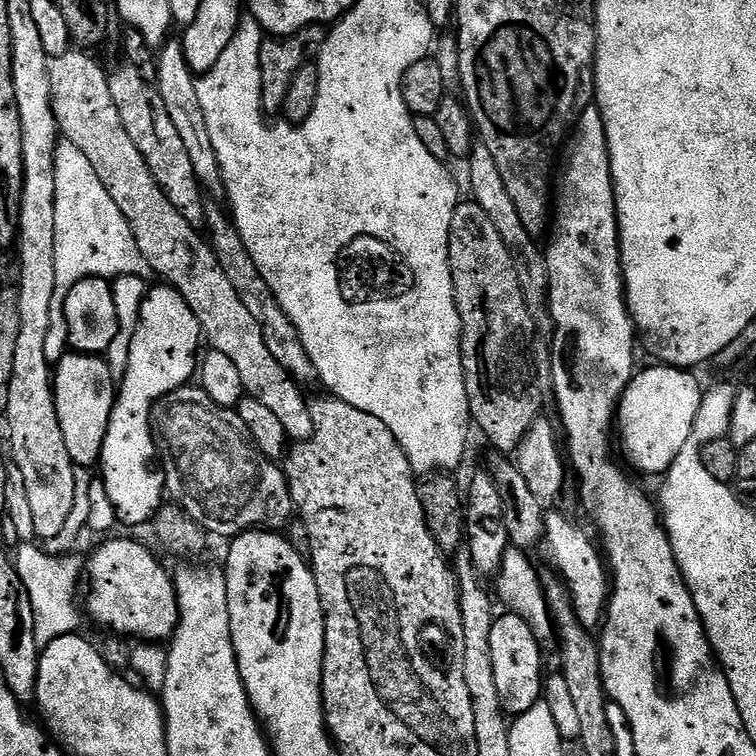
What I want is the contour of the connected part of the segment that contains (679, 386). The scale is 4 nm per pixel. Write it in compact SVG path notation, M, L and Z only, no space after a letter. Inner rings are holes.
M655 366L637 371L620 398L618 436L624 439L627 463L640 472L667 473L678 458L682 446L693 439L692 427L701 419L698 414L702 387L691 371L683 368Z

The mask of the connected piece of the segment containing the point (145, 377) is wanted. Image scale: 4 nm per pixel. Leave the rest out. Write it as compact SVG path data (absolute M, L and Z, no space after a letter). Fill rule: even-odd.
M149 287L141 304L140 321L130 344L129 365L126 366L123 380L118 384L116 405L110 414L110 426L106 430L106 442L102 446L98 465L99 471L104 471L102 487L110 494L110 502L114 502L116 519L121 525L144 524L147 520L149 523L165 503L164 470L152 433L152 408L166 394L185 387L191 381L188 380L191 376L193 379L198 368L198 353L202 348L200 323L198 318L194 318L194 310L186 306L186 298L182 298L182 294L178 294L174 287L159 287Z

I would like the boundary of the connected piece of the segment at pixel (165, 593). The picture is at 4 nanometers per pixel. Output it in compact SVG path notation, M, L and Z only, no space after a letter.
M108 540L92 557L88 556L86 560L86 586L88 582L88 610L86 612L92 615L92 620L96 624L101 624L102 627L108 628L104 630L111 630L113 633L119 634L125 638L138 637L144 642L164 642L176 633L176 627L180 621L180 611L178 610L178 598L176 597L176 586L170 572L167 572L162 565L156 561L156 556L144 544L139 544L136 540Z

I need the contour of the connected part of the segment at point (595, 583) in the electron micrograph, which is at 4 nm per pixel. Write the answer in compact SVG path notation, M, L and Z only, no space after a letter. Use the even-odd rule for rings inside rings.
M549 511L544 521L544 534L546 537L546 545L548 544L548 552L552 555L552 560L556 563L555 571L559 573L565 584L570 586L572 601L576 604L576 612L580 616L580 620L586 626L599 625L602 617L606 612L606 601L610 596L610 576L606 571L605 561L602 559L601 553L598 551L597 545L588 541L588 536L575 524L572 520L567 520L560 512Z

